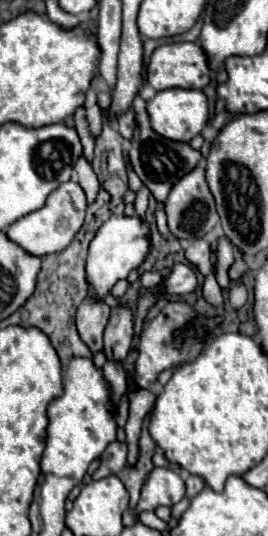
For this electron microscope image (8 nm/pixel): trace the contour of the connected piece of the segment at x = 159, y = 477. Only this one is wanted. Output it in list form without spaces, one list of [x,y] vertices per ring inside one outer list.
[[[152,468],[148,474],[146,482],[142,484],[142,494],[138,508],[128,509],[135,514],[140,514],[142,510],[156,510],[160,506],[172,508],[176,502],[184,498],[184,480],[178,472],[170,468]]]

